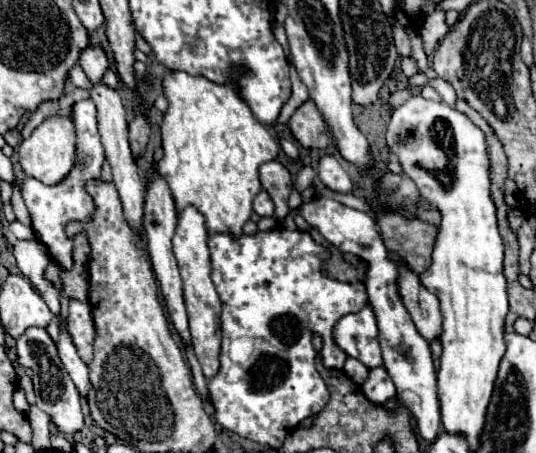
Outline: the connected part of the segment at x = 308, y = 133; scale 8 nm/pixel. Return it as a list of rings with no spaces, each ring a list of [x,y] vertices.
[[[308,100],[304,106],[300,106],[296,110],[296,114],[290,118],[288,122],[292,134],[296,136],[296,140],[304,146],[304,148],[318,148],[324,150],[330,146],[330,136],[326,130],[326,122],[320,116],[320,112],[316,110],[316,106],[312,104],[312,100]]]

